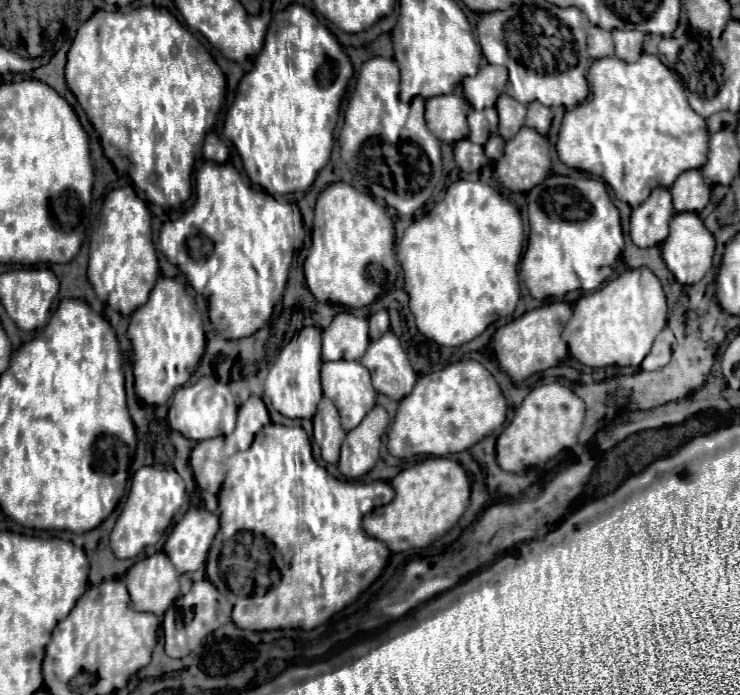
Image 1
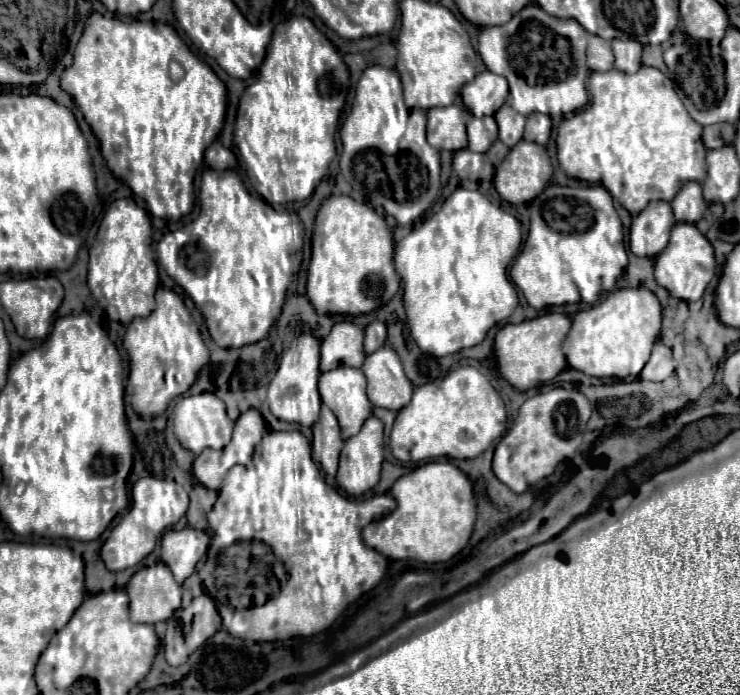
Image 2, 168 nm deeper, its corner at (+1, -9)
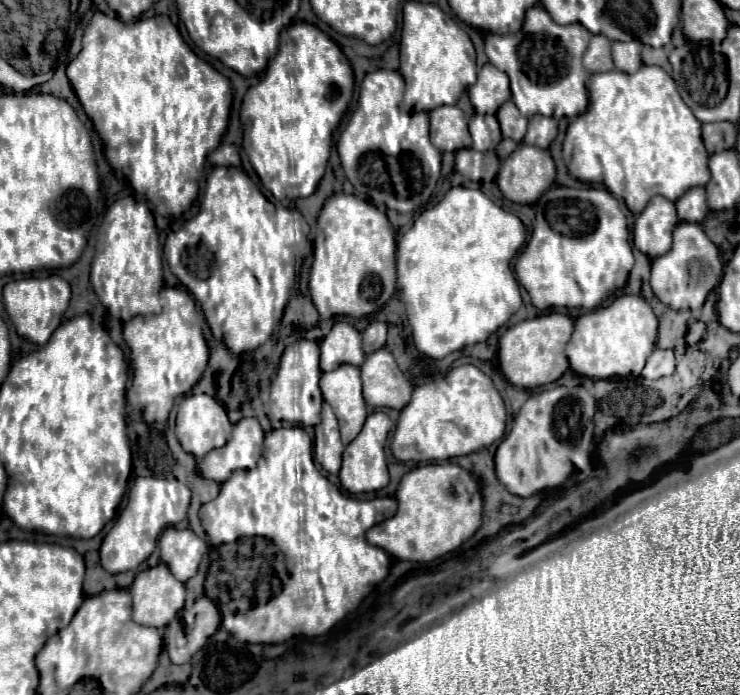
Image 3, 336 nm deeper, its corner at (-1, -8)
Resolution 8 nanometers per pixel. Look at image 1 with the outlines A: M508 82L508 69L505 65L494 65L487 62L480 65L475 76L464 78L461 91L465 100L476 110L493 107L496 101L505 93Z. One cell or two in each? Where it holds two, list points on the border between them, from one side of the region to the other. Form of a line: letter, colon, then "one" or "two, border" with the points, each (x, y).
A: one

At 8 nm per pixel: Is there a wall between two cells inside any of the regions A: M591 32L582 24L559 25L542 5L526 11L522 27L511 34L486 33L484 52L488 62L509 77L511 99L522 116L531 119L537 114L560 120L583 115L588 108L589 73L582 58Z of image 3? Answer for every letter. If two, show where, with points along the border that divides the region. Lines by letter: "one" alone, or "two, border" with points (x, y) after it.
A: one

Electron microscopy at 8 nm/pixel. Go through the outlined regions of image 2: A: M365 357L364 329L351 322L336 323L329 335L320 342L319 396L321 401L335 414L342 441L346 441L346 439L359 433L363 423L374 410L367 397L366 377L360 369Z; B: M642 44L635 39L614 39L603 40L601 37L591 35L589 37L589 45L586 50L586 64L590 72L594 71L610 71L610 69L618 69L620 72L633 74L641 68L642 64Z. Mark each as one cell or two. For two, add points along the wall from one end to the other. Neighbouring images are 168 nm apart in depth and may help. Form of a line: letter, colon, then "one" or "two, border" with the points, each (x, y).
A: two, border (359, 368), (342, 364), (331, 370), (321, 372)
B: two, border (610, 40), (613, 54), (614, 68)

